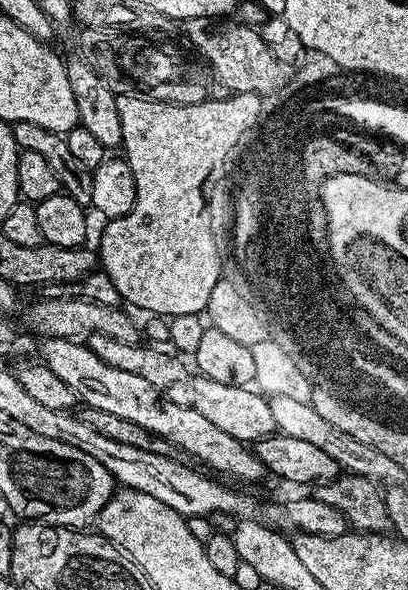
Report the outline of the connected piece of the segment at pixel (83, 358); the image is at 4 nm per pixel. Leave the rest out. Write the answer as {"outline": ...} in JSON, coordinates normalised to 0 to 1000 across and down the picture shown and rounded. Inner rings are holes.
{"outline":[[[110,573],[98,588],[103,614],[140,636],[142,646],[172,653],[199,685],[250,693],[260,700],[282,700],[287,707],[309,707],[338,720],[407,741],[453,773],[473,771],[483,786],[502,785],[507,797],[542,798],[569,812],[591,812],[598,819],[627,819],[652,805],[642,781],[632,781],[625,763],[610,753],[586,751],[564,734],[544,734],[507,707],[495,707],[480,690],[426,686],[358,639],[336,639],[331,632],[306,632],[301,625],[279,625],[240,605],[203,580],[184,575]]]}

